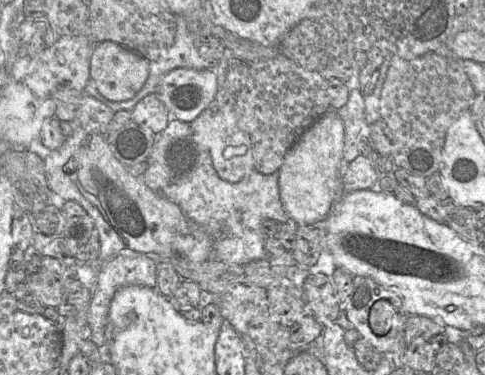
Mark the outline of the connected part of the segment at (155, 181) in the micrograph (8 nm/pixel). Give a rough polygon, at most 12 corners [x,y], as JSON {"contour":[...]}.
{"contour":[[215,100],[172,119],[142,179],[212,241],[213,258],[269,257],[287,222],[279,171],[230,183],[206,137]]}

